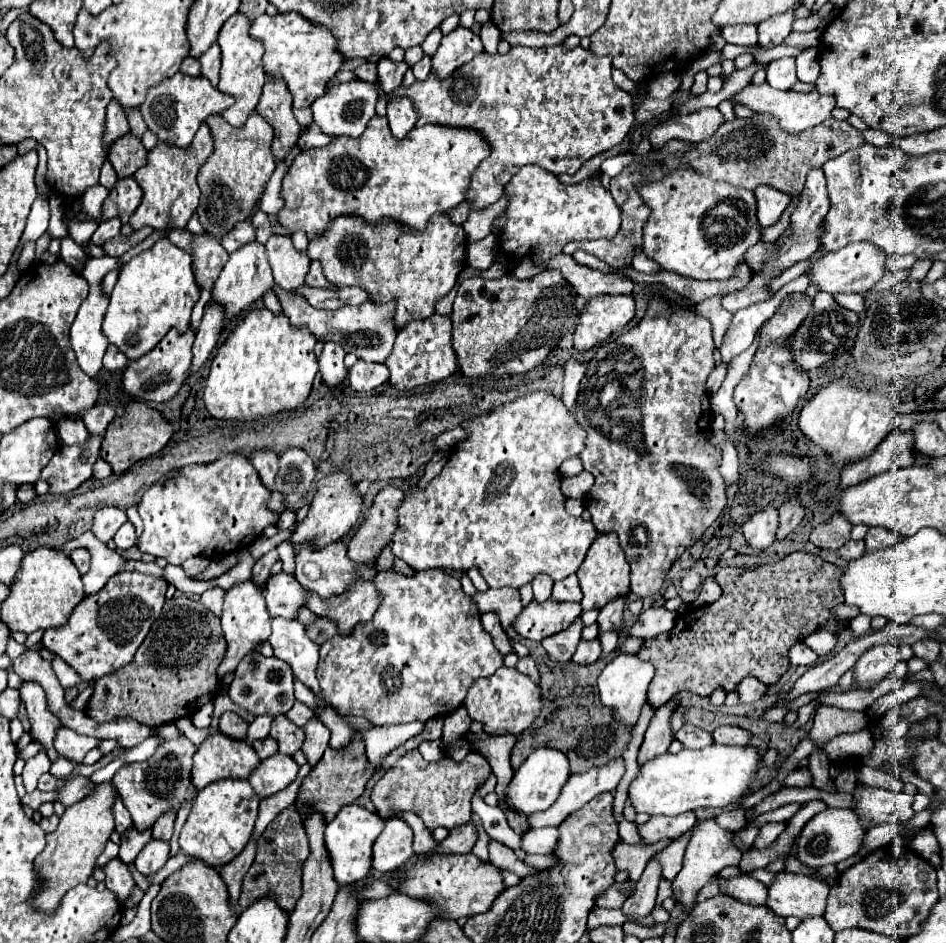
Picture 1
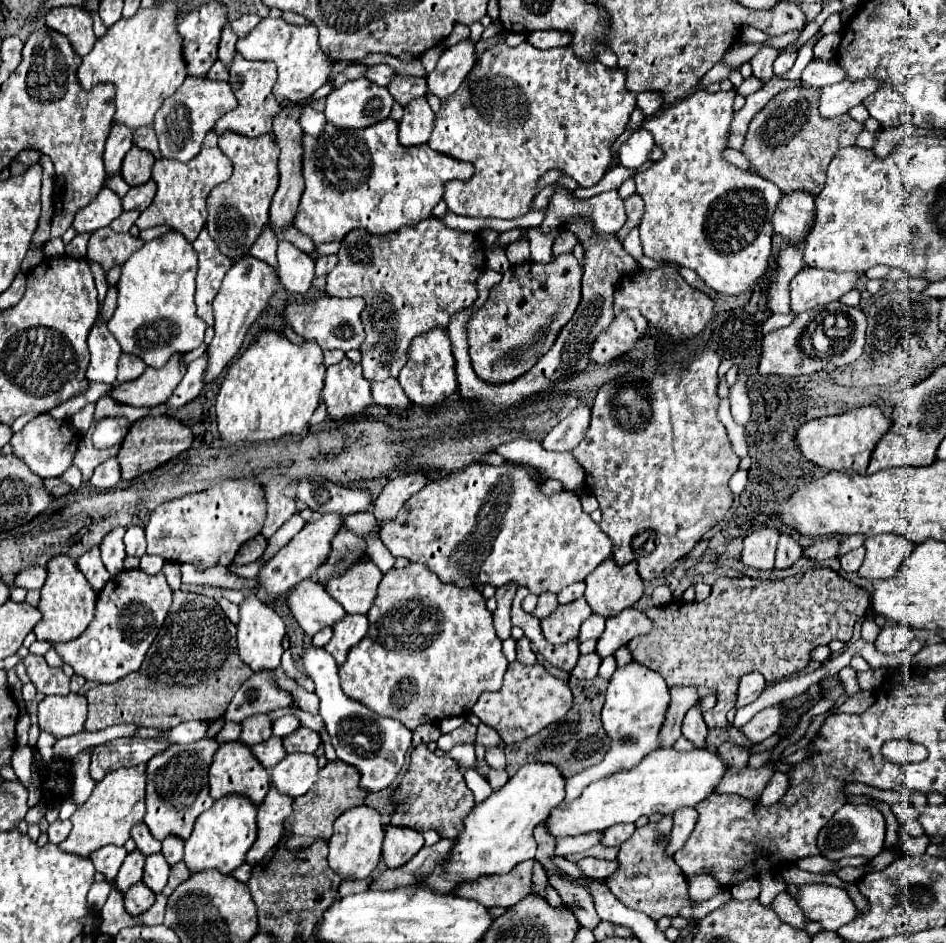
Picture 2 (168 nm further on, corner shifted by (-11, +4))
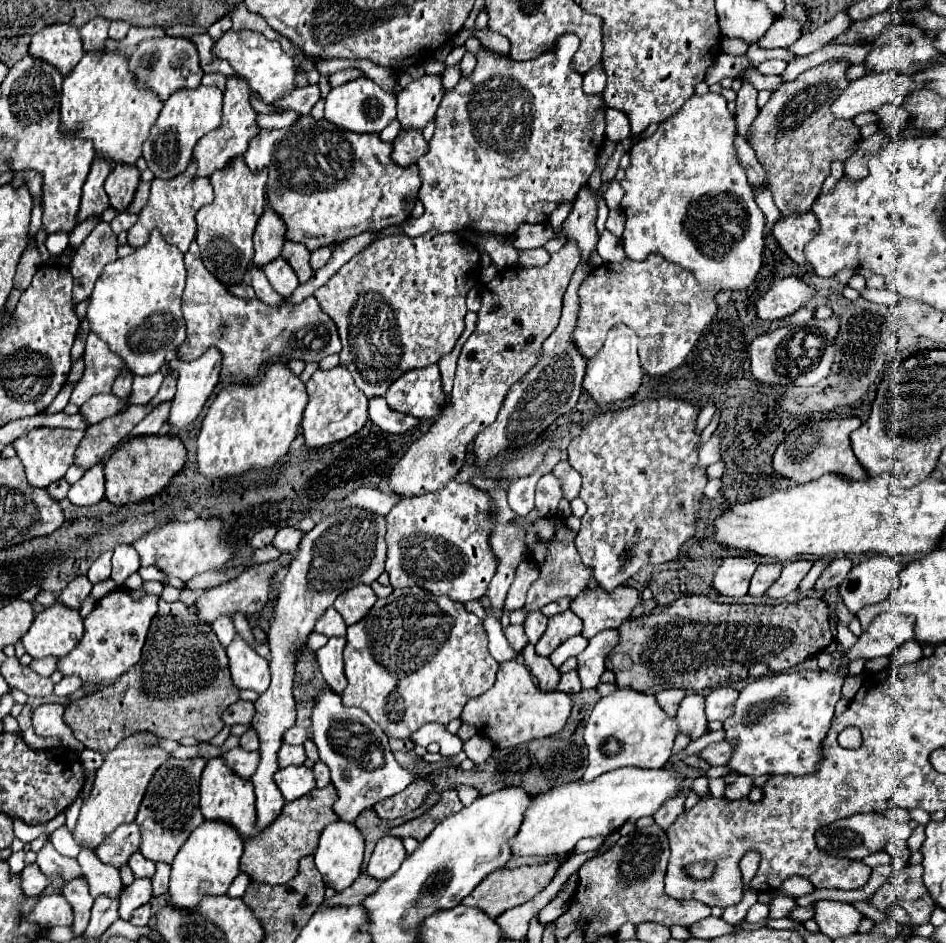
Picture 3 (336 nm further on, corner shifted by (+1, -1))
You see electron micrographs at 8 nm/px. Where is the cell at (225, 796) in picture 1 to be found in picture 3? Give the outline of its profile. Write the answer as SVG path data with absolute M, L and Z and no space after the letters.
M202 822L186 840L182 850L172 862L170 874L170 904L180 910L192 910L204 896L226 894L230 882L240 874L240 856L244 852L244 840L226 822Z

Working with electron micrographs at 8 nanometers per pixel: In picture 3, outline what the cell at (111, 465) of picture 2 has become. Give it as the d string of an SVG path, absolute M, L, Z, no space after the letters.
M92 466L82 480L72 484L68 492L68 500L76 506L94 506L104 498L104 468Z

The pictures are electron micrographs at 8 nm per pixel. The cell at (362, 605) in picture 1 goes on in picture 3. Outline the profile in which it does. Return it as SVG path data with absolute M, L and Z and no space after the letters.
M330 638L324 648L316 651L319 670L336 694L342 694L346 688L346 676L344 676L344 662L342 662L342 650L344 650L346 638Z

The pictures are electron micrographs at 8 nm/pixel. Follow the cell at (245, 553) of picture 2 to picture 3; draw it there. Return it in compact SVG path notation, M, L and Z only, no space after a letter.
M266 546L260 550L254 550L254 562L262 564L262 562L270 562L270 560L278 560L282 556L280 550L276 550L274 546Z

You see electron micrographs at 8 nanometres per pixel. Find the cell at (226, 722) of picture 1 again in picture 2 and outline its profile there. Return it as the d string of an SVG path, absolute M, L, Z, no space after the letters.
M254 715L254 717L248 717L246 721L242 721L242 731L240 731L238 741L252 747L260 741L266 741L270 735L272 735L270 719L266 715Z

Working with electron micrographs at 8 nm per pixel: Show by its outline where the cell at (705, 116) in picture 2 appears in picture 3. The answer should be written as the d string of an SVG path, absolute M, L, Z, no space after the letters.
M694 94L652 136L630 148L630 166L620 182L624 188L622 210L626 214L622 244L628 258L644 260L648 254L658 252L666 260L694 272L702 288L716 292L742 290L754 280L762 264L766 224L762 210L754 202L754 192L746 182L746 170L738 162L734 128L734 116L720 94Z

